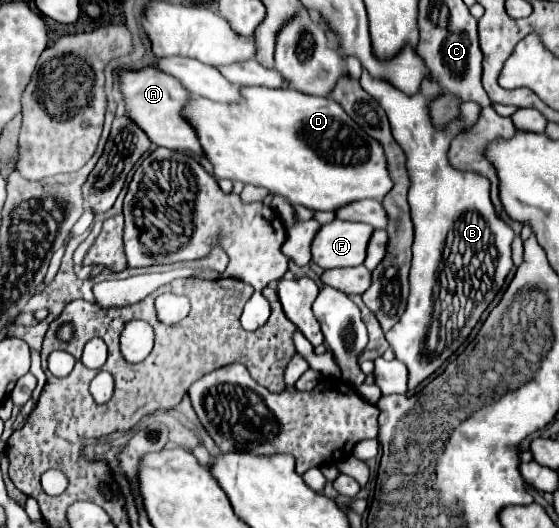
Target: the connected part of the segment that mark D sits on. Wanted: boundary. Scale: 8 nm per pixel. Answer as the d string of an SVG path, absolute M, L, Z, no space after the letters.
M242 87L240 97L238 103L216 103L204 97L192 97L182 109L182 117L196 131L204 157L214 167L216 179L266 187L270 193L284 197L292 205L304 205L318 211L336 211L358 199L382 201L394 185L378 141L370 139L370 135L366 135L334 99L312 97L294 91L292 87Z

